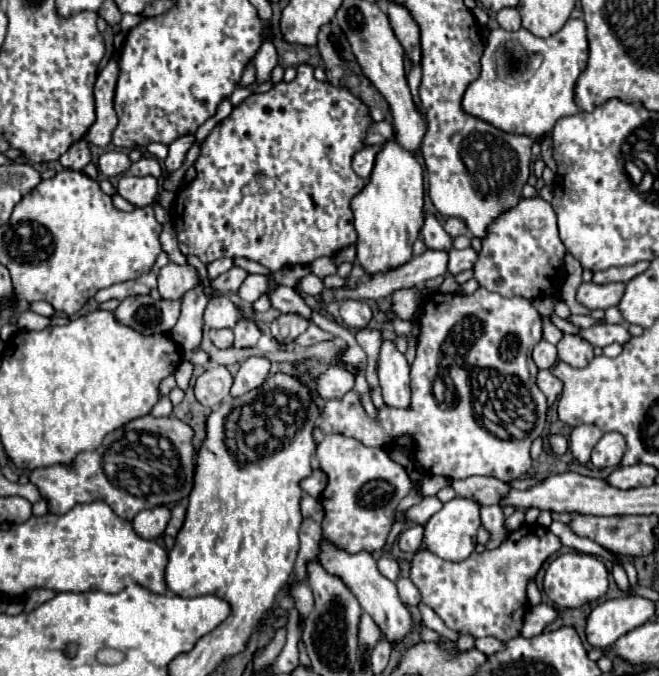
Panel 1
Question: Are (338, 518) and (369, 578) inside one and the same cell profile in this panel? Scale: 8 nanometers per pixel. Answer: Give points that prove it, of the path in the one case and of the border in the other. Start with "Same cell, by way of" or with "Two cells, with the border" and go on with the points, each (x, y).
Two cells, with the border (324, 541), (329, 541), (331, 544), (334, 544), (338, 549), (343, 549), (343, 552), (346, 553), (370, 552), (373, 555)

